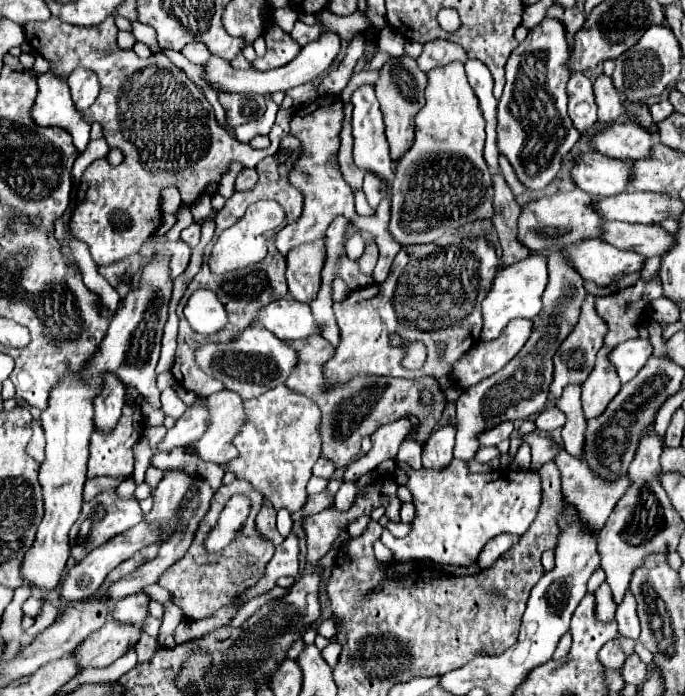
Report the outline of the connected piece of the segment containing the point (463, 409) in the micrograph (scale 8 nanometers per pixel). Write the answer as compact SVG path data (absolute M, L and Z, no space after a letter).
M556 249L548 255L548 273L550 281L542 295L542 311L538 317L534 317L534 331L528 343L522 347L522 351L496 375L490 375L482 379L480 383L468 387L462 391L462 395L456 401L456 419L458 419L458 433L456 433L456 447L454 457L462 461L470 461L480 447L476 439L476 433L486 431L490 427L496 427L502 421L516 421L526 419L532 413L540 413L548 399L548 387L554 379L554 363L552 357L562 345L562 341L572 333L578 323L582 303L588 295L584 287L582 275L574 269L570 259L566 259L566 253L562 249Z

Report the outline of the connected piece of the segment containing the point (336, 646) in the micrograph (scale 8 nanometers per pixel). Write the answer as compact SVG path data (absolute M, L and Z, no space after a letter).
M330 641L330 645L322 651L322 657L326 659L326 663L330 665L330 667L334 667L336 663L338 663L338 657L340 657L340 651L342 651L342 645L340 645L340 641Z

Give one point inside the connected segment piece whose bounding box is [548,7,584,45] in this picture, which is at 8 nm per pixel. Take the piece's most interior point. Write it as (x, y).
(572, 19)

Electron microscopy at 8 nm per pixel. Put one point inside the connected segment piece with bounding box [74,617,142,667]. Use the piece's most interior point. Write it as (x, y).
(115, 639)

